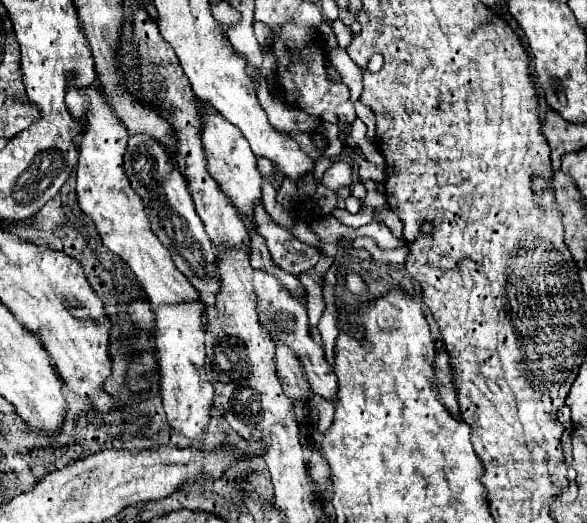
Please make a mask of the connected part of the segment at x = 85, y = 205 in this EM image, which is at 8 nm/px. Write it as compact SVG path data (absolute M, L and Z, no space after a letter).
M69 83L65 103L73 119L79 119L79 123L83 125L81 133L73 139L79 151L77 165L79 207L95 223L95 229L99 231L103 245L115 255L119 255L131 267L131 271L137 275L143 291L147 293L149 301L155 307L201 301L197 289L191 287L191 283L181 271L177 271L169 251L153 235L149 217L145 213L145 205L141 197L133 191L123 171L125 147L129 141L127 127L121 123L121 119L117 119L111 105L105 101L103 93L95 85L77 87L75 83Z

